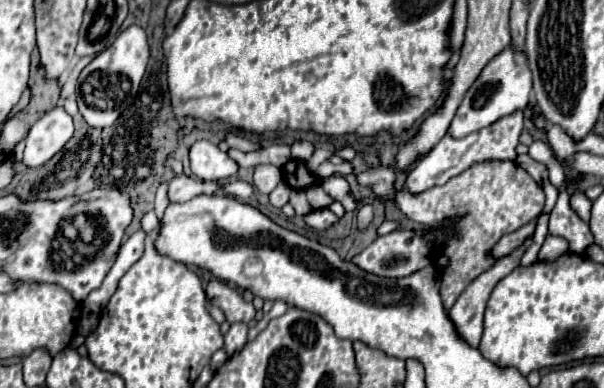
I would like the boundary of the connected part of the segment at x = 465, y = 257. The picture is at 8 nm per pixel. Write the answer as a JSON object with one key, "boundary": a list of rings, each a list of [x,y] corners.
{"boundary":[[[485,160],[485,164],[473,164],[473,168],[467,168],[465,172],[461,172],[461,176],[455,176],[447,184],[435,186],[419,196],[395,190],[391,168],[375,168],[361,172],[357,174],[357,180],[361,186],[371,186],[379,196],[391,196],[411,220],[423,226],[437,228],[445,226],[451,218],[459,218],[459,240],[451,240],[443,248],[435,248],[431,244],[433,256],[445,254],[451,258],[451,266],[441,274],[441,298],[445,308],[451,308],[455,304],[459,294],[473,278],[477,278],[483,270],[495,264],[495,260],[487,254],[493,244],[503,234],[515,232],[517,228],[529,224],[529,220],[535,220],[545,204],[543,188],[511,160]]]}

